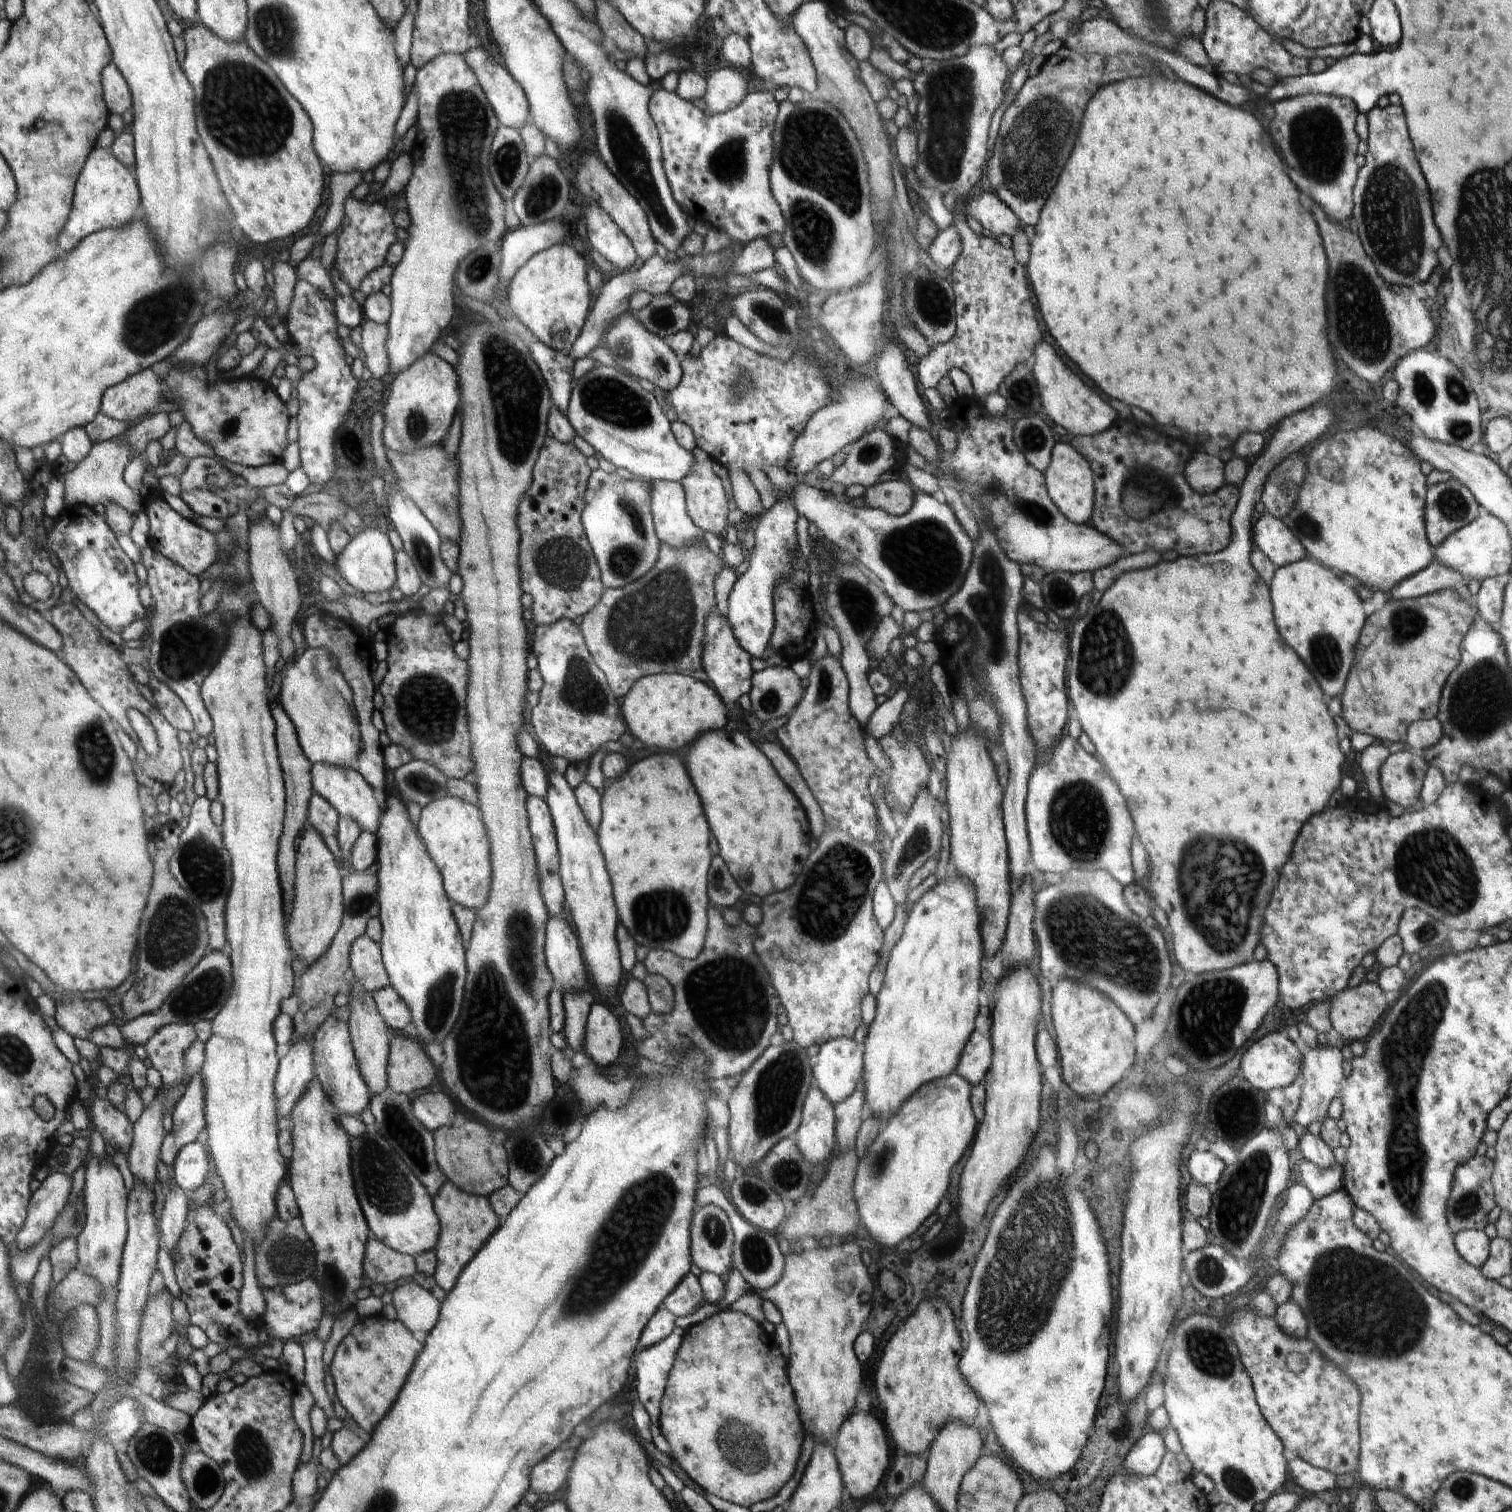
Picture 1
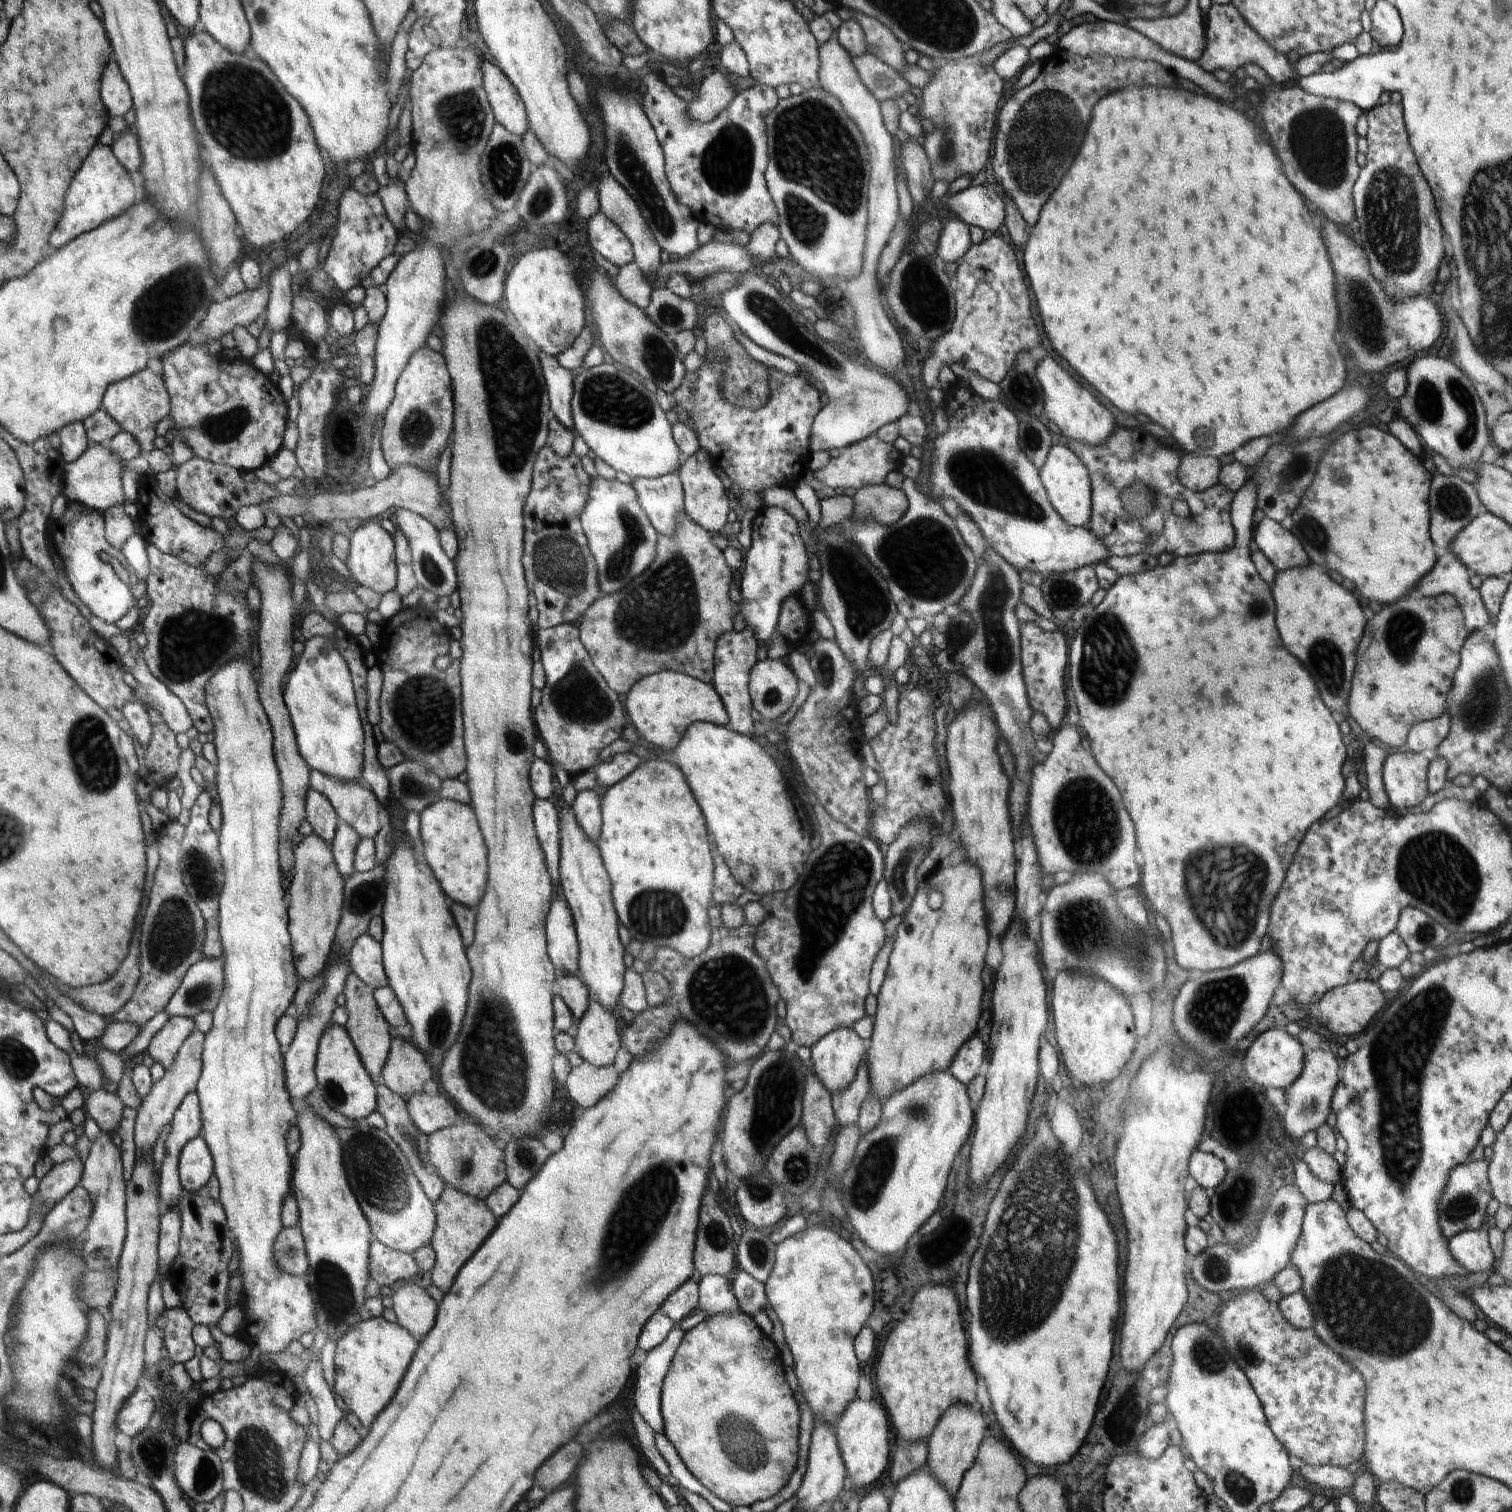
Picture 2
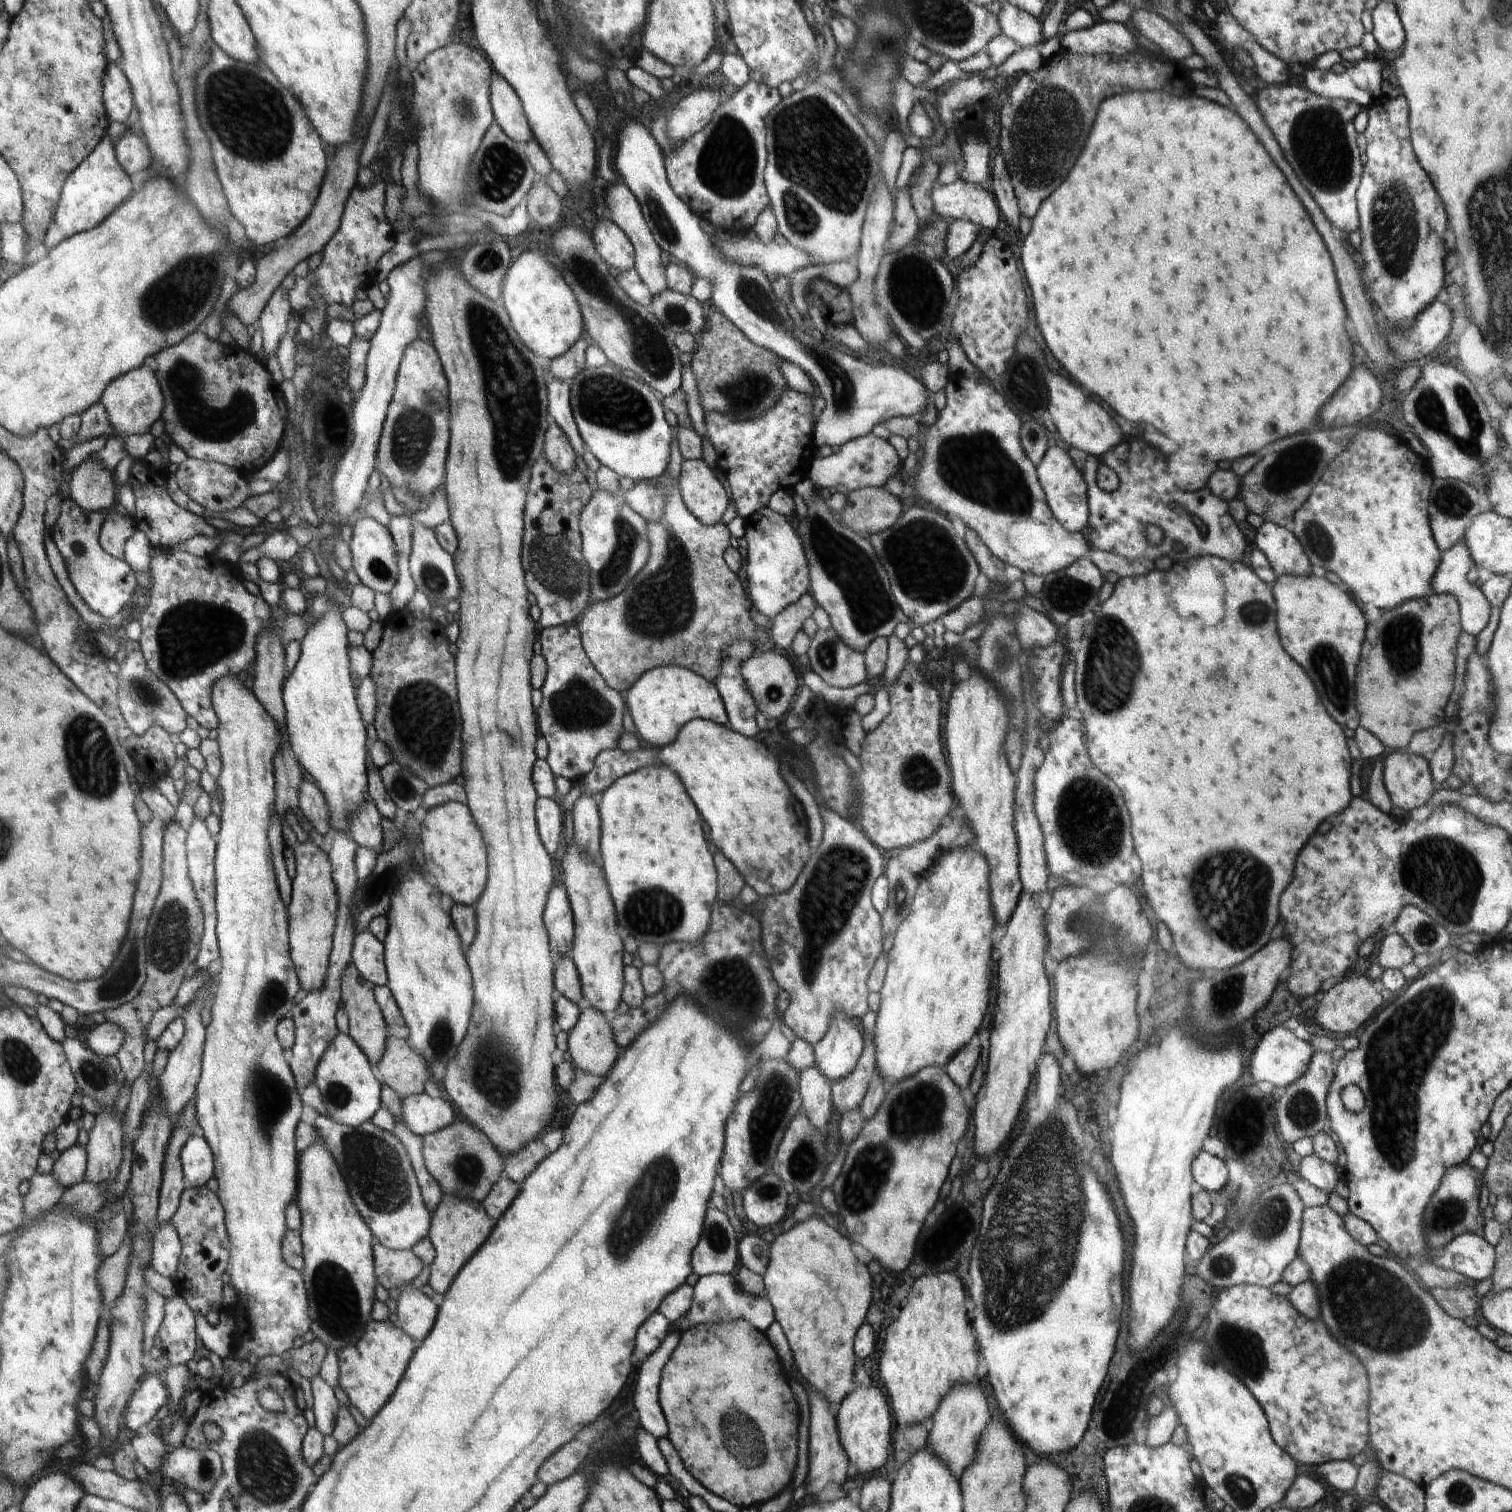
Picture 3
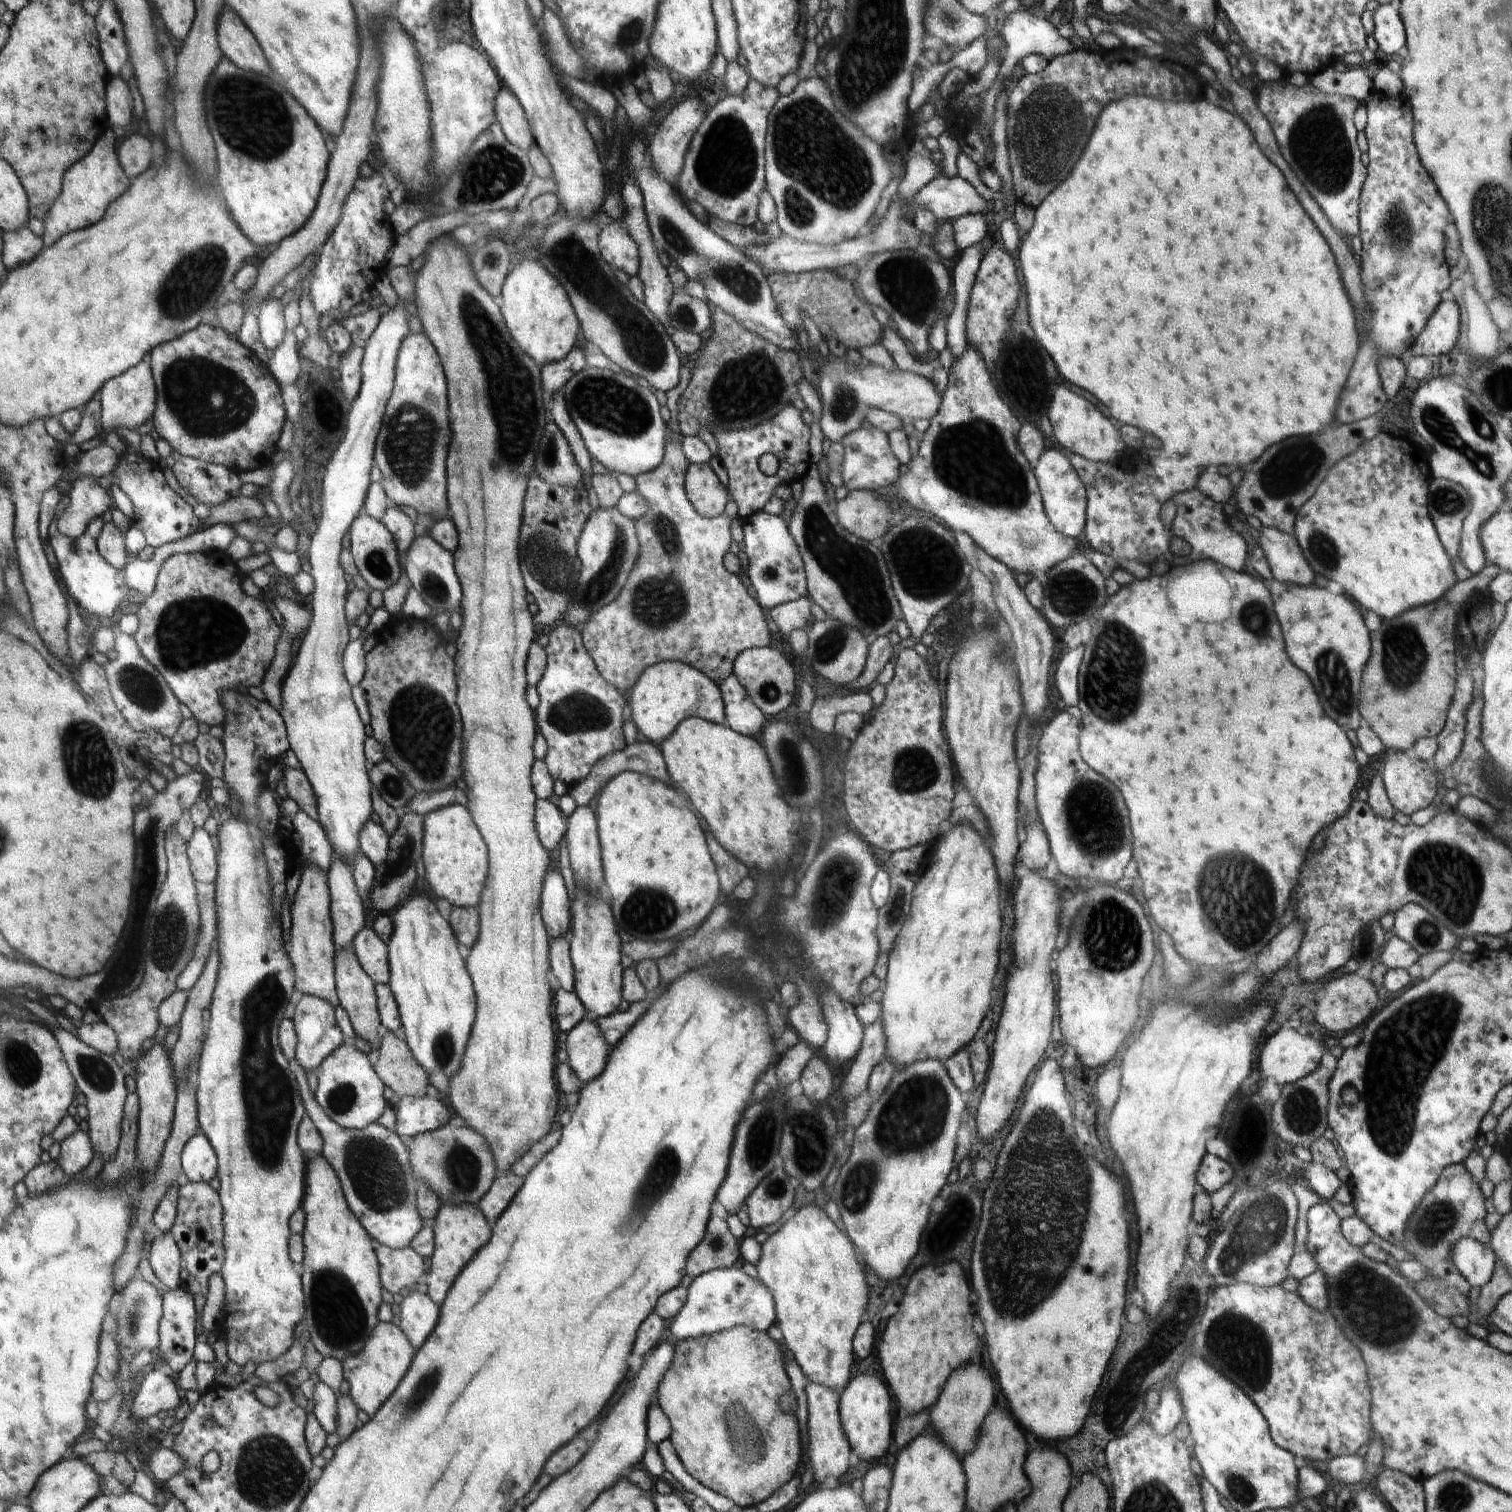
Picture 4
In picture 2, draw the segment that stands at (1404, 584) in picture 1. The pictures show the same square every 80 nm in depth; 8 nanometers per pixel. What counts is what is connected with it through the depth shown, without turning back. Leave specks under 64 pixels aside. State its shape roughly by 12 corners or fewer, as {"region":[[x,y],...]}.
{"region":[[1450,552],[1437,557],[1412,594],[1451,594],[1469,632],[1489,626],[1467,568]]}

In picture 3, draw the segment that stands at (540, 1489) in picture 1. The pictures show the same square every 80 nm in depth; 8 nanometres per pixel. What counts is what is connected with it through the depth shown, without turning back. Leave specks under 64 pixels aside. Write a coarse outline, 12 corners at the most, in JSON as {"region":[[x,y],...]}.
{"region":[[578,1440],[562,1446],[542,1466],[549,1487],[572,1476],[590,1448]]}

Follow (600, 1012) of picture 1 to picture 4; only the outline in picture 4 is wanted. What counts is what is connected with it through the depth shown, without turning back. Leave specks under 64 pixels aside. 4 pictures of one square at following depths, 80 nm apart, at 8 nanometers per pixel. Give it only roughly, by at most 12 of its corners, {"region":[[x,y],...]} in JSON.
{"region":[[586,1014],[566,1036],[567,1063],[580,1082],[608,1060],[601,1028]]}

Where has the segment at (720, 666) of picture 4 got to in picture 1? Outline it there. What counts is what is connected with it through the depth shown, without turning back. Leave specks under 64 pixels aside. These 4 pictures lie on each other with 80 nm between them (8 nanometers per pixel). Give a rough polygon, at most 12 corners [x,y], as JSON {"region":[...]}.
{"region":[[706,542],[662,545],[578,621],[625,698],[646,675],[708,681],[716,577]]}

